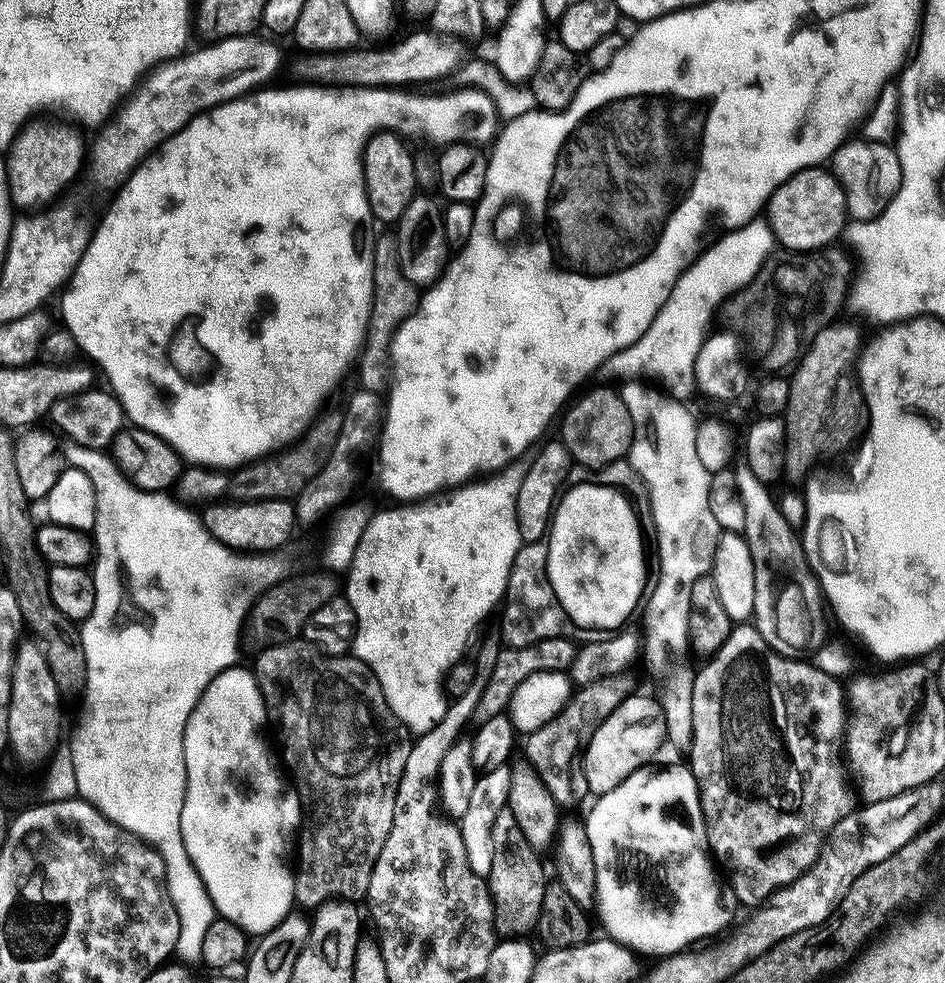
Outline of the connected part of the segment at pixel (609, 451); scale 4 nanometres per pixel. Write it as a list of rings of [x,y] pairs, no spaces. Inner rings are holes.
[[[615,387],[596,388],[593,392],[586,393],[577,404],[569,403],[563,416],[559,421],[558,436],[579,467],[581,464],[584,468],[604,468],[607,464],[616,464],[627,457],[632,445],[634,426],[630,410],[626,410],[626,402],[622,402]]]

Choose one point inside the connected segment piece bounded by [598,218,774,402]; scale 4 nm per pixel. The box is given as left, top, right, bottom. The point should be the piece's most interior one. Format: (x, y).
(669, 349)

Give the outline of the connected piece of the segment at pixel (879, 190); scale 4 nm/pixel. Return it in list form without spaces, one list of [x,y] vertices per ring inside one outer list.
[[[867,138],[849,139],[830,157],[830,171],[842,186],[848,216],[853,221],[874,220],[896,196],[902,182],[902,166],[891,143]]]

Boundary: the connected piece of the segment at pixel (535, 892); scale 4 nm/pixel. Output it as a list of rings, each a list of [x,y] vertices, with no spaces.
[[[503,811],[494,818],[494,830],[492,831],[494,842],[494,862],[490,866],[490,874],[486,878],[488,891],[492,894],[492,909],[496,919],[496,931],[504,938],[524,938],[528,931],[535,929],[540,922],[540,911],[542,910],[542,898],[546,887],[544,880],[544,864],[540,861],[541,853],[532,848],[530,842],[522,832],[514,814],[510,811]]]

